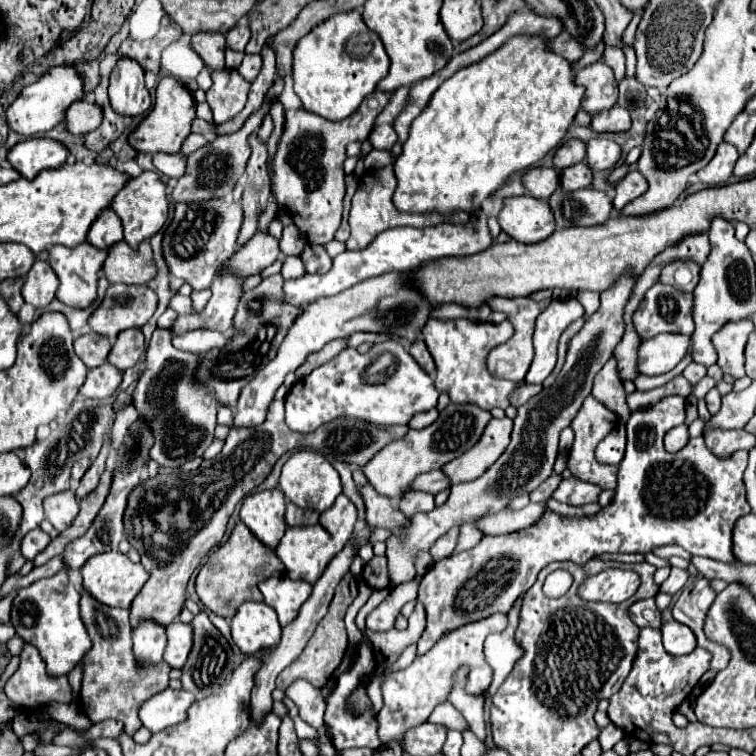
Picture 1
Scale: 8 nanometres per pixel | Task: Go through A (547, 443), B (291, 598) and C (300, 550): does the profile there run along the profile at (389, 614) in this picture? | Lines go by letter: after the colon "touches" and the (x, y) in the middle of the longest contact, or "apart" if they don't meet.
A: touches (403, 582)
B: apart
C: apart

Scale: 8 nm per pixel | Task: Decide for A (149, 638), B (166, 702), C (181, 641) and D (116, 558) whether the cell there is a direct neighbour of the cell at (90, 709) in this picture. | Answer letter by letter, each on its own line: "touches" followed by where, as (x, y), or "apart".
A: touches (136, 655)
B: touches (144, 702)
C: touches (167, 663)
D: touches (101, 602)

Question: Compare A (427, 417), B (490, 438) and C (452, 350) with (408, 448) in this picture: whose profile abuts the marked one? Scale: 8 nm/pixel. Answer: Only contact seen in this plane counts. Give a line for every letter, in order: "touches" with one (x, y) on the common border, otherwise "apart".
A: touches (425, 426)
B: touches (469, 448)
C: touches (471, 402)

